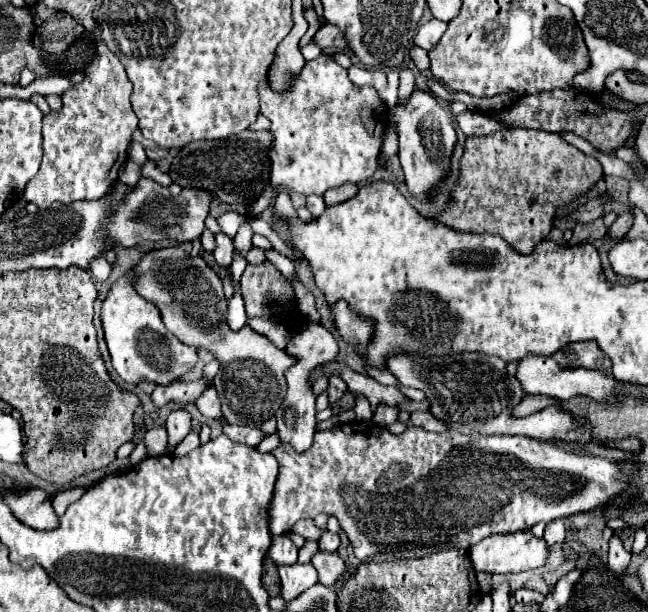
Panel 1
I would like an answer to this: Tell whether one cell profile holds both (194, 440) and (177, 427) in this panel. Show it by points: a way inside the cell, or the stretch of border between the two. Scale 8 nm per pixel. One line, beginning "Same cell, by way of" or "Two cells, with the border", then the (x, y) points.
Two cells, with the border (174, 454), (176, 447), (180, 445), (180, 443), (182, 443), (182, 441), (186, 438), (186, 435), (188, 435), (188, 433), (191, 430)

